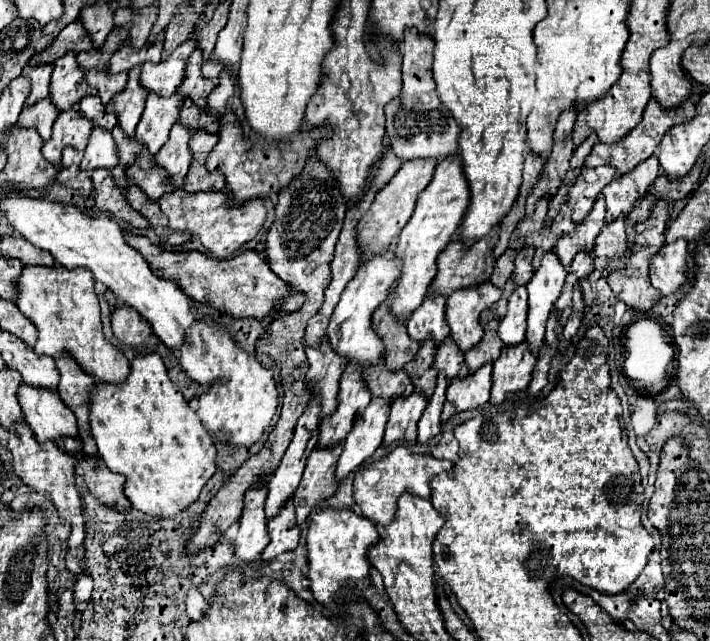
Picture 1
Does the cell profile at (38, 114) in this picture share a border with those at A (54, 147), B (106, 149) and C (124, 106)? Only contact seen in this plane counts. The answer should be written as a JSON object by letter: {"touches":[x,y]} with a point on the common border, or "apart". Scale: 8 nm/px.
{"A":{"touches":[52,127]},"B":"apart","C":"apart"}

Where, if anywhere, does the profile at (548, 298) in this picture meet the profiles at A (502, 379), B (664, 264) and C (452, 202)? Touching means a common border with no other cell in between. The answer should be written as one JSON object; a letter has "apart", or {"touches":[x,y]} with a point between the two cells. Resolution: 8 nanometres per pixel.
{"A":{"touches":[529,348]},"B":"apart","C":"apart"}

